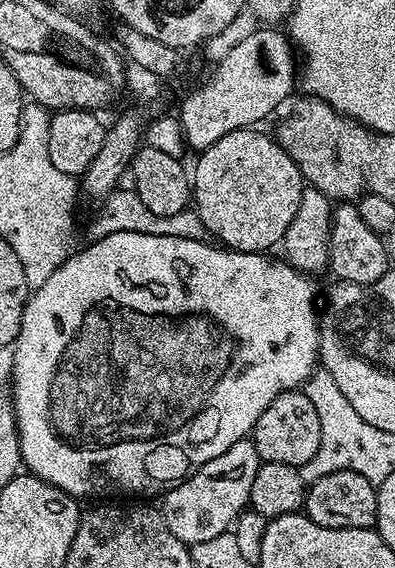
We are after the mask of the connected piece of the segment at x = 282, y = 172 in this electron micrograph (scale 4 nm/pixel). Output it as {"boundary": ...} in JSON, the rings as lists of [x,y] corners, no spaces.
{"boundary":[[[256,128],[240,129],[239,131],[231,131],[231,135],[223,135],[223,139],[219,139],[215,143],[211,143],[211,147],[200,150],[197,166],[191,169],[191,201],[195,206],[195,211],[199,215],[199,219],[205,224],[205,232],[210,238],[216,239],[224,248],[235,249],[239,253],[265,253],[273,251],[273,248],[280,246],[287,235],[287,227],[291,227],[291,219],[295,216],[296,209],[299,208],[299,199],[303,195],[303,191],[307,188],[306,182],[301,175],[301,169],[291,159],[291,155],[287,155],[287,151],[283,151],[283,147],[272,136],[269,137],[265,133],[256,133]]]}

